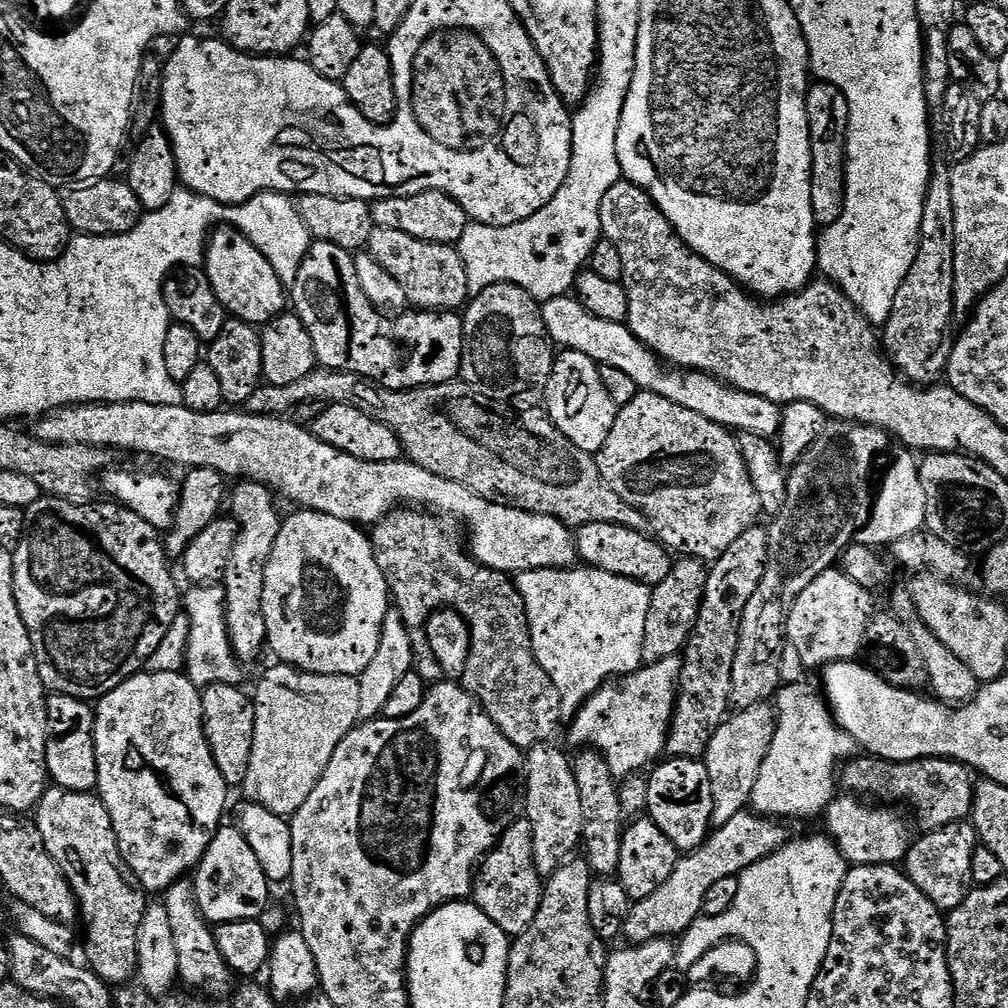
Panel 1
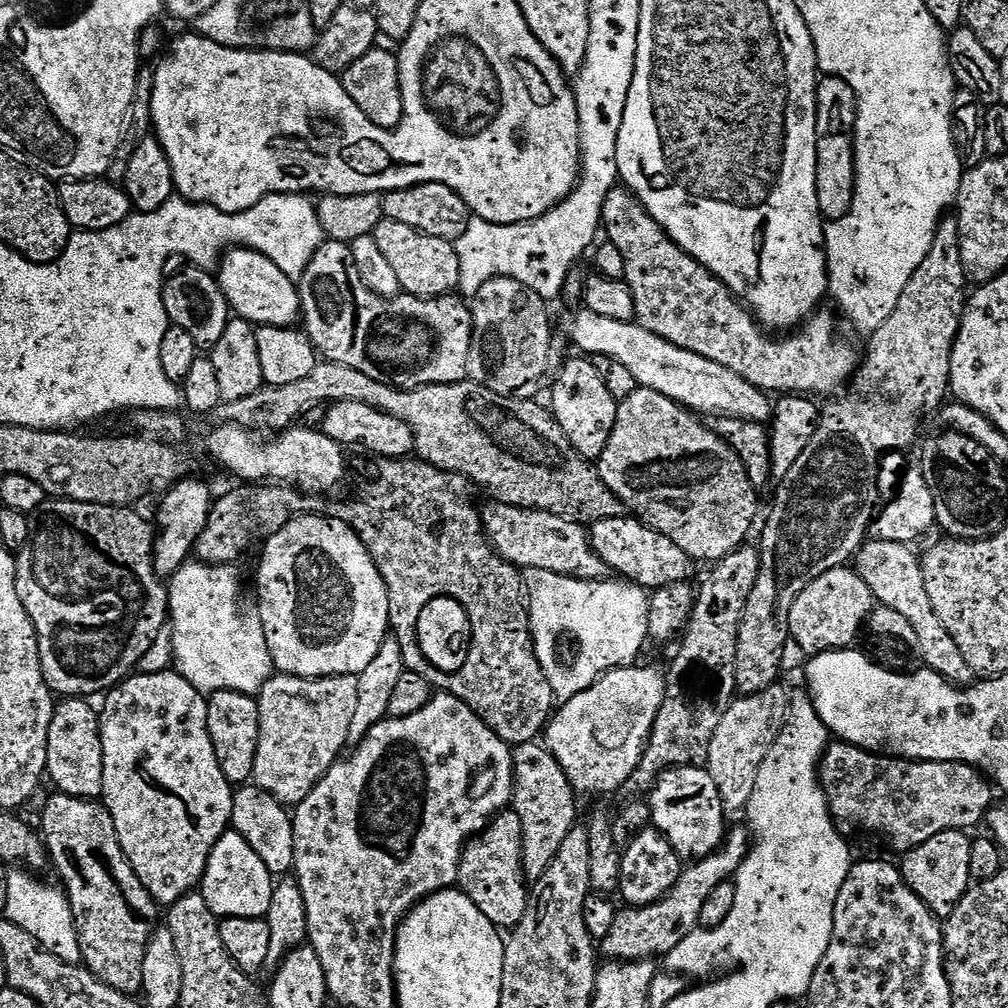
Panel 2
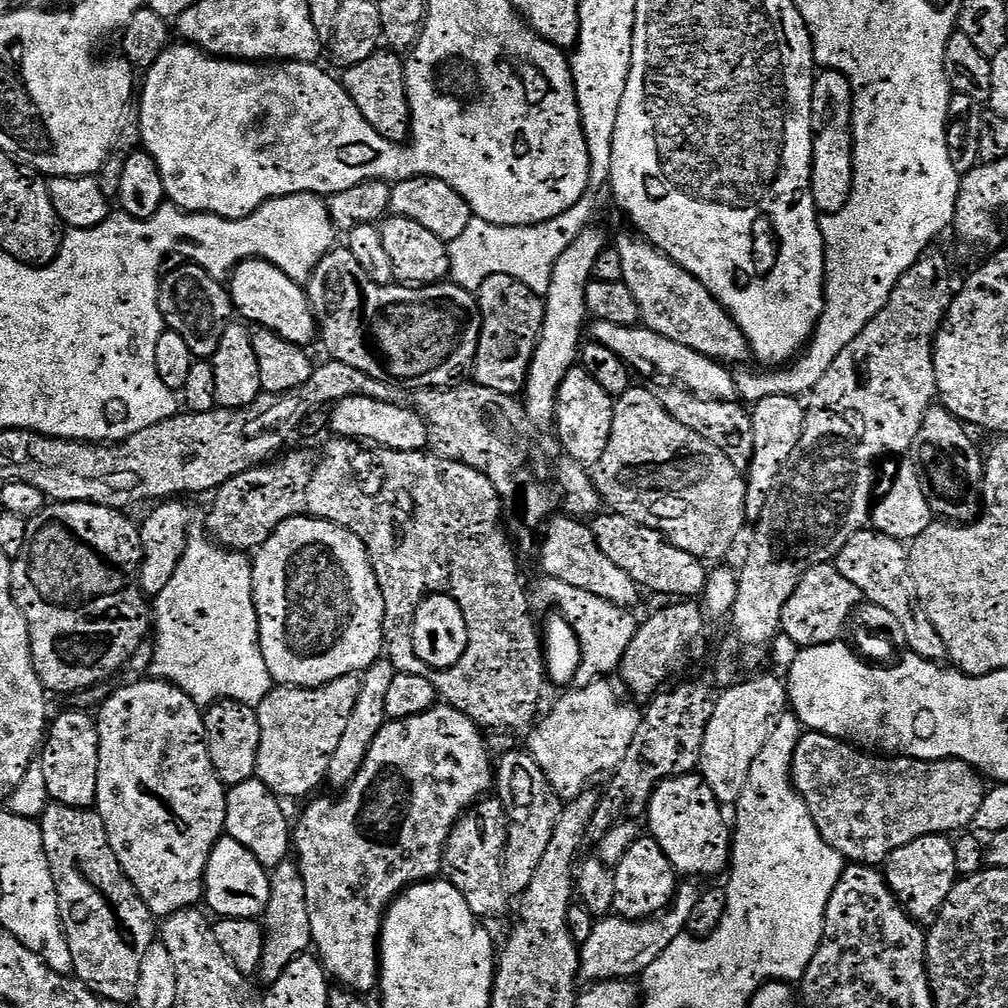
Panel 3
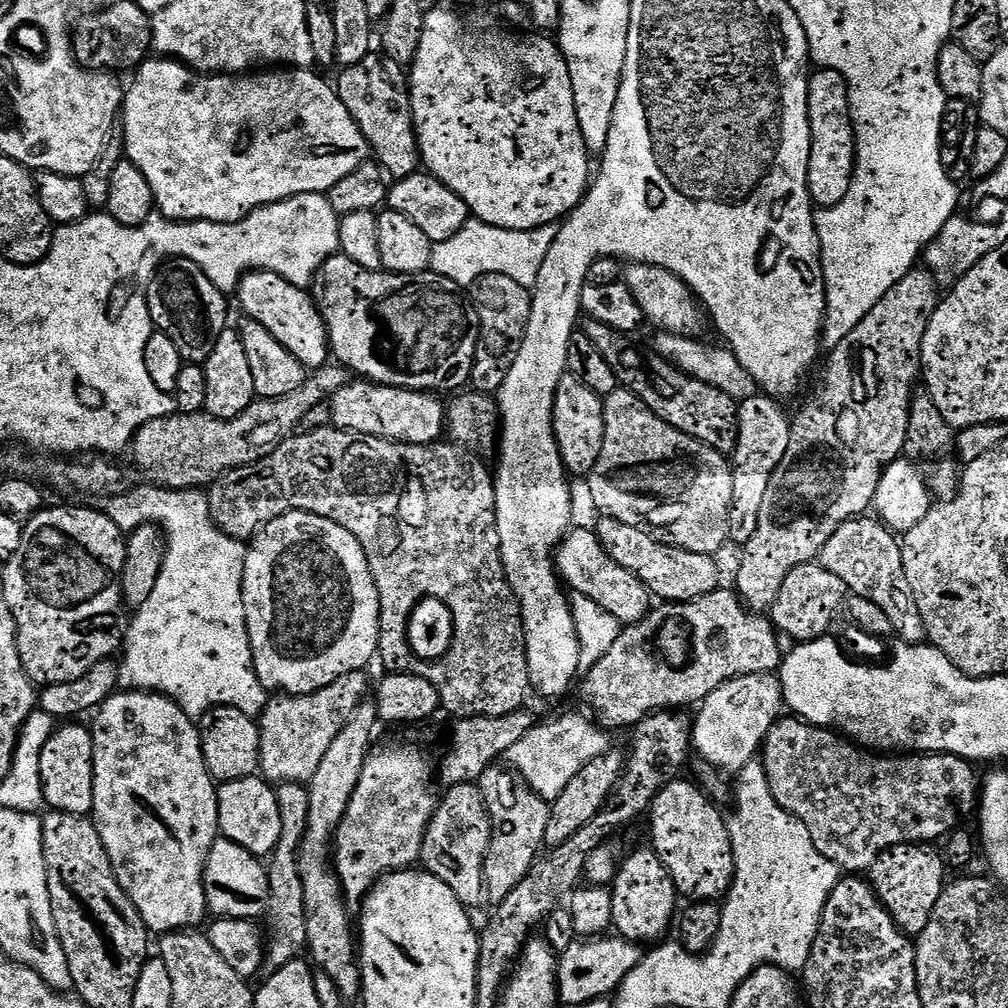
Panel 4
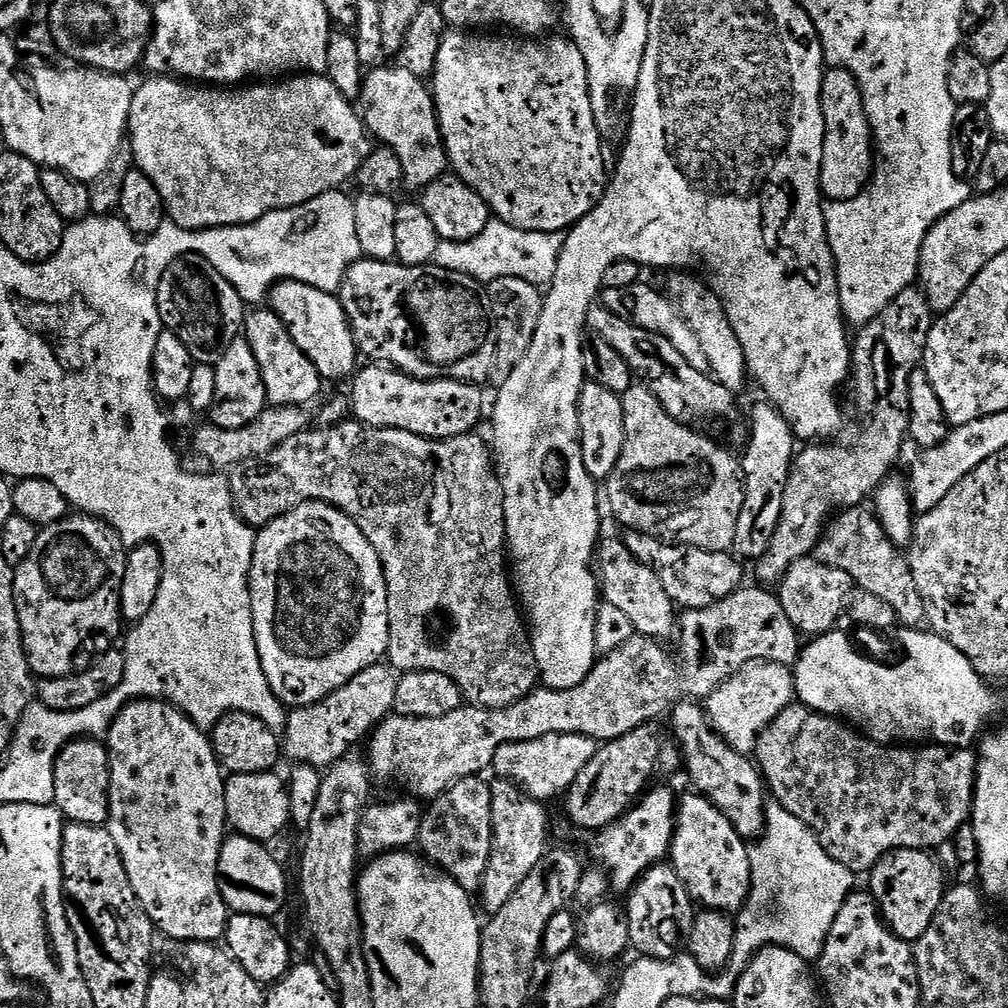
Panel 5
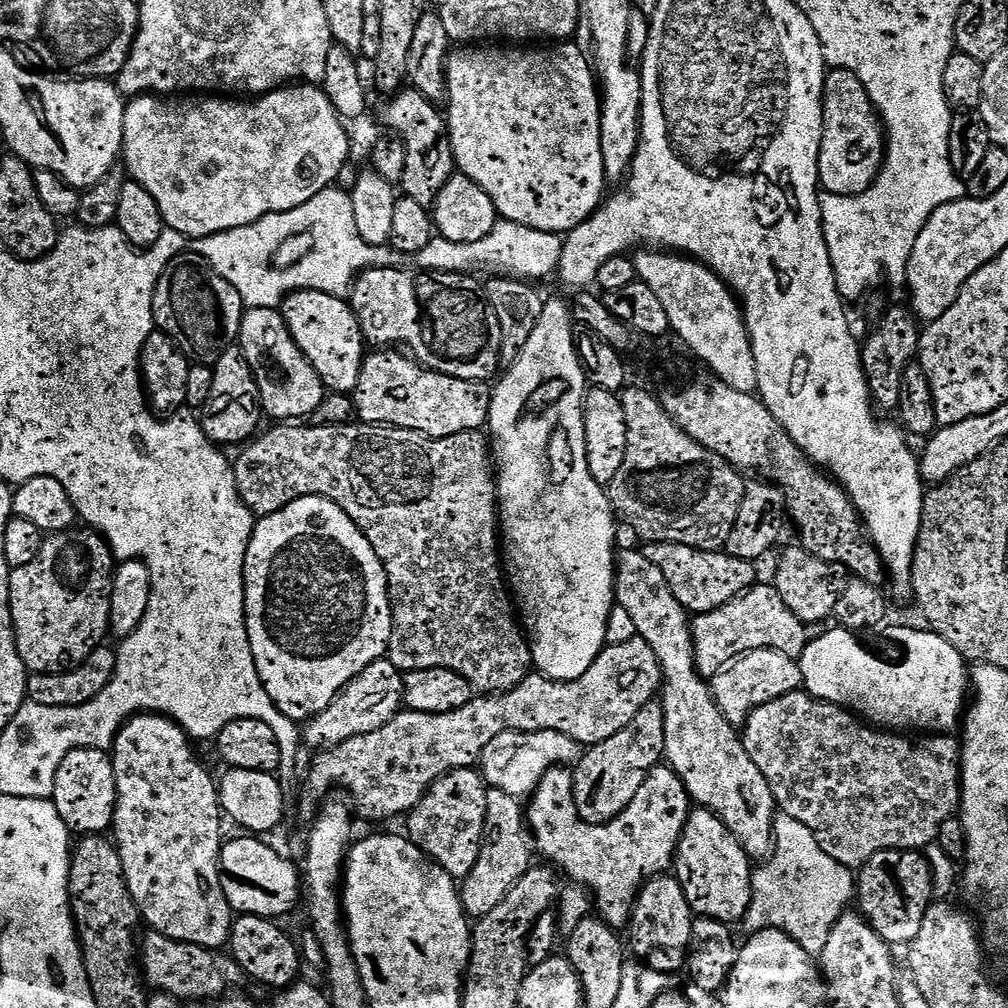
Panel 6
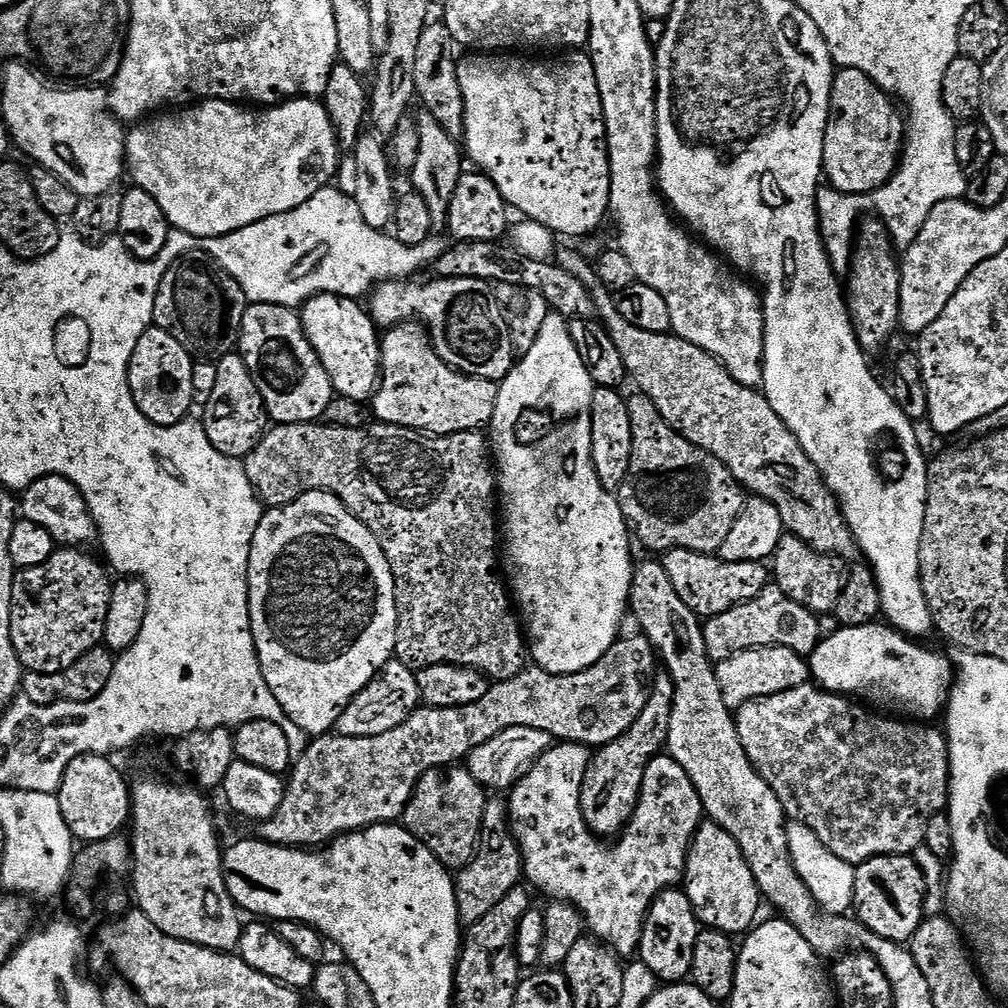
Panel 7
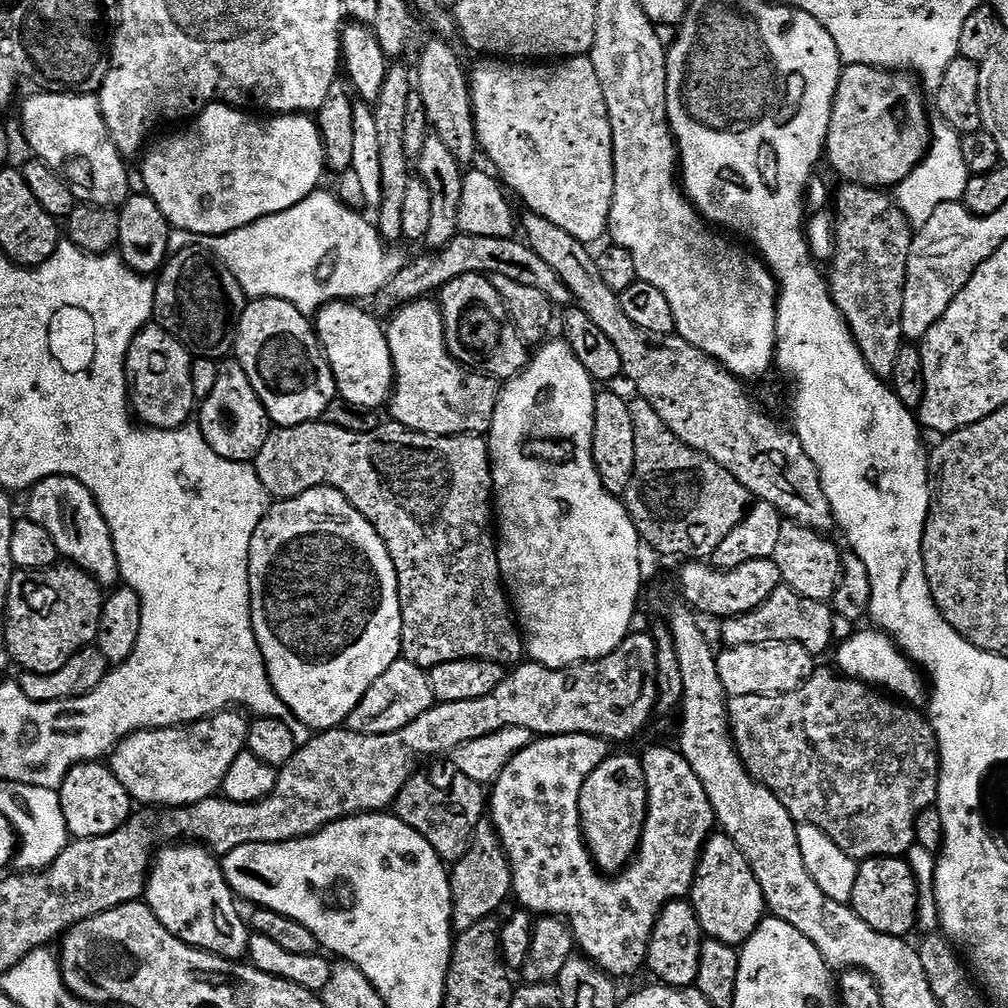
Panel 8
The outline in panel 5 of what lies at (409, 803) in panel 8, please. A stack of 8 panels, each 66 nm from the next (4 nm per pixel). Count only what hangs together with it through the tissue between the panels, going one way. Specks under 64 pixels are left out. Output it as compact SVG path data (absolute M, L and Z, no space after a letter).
M480 776L462 778L423 809L418 837L419 851L470 894L479 889L491 845L492 790L487 779L484 781Z

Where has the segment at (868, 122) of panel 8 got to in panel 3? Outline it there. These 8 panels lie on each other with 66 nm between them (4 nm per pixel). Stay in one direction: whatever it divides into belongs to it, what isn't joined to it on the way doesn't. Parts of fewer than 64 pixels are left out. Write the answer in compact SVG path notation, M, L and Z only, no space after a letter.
M824 70L814 82L812 95L812 193L817 213L831 214L842 210L852 193L852 87L847 76Z

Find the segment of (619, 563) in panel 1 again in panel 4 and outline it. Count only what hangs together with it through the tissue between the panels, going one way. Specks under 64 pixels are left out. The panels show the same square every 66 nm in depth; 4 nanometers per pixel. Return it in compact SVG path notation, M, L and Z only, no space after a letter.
M604 516L594 531L600 537L604 549L622 566L639 577L649 588L653 597L664 602L696 601L704 595L710 595L721 587L720 568L712 556L703 556L687 552L681 548L673 548L671 543L663 539L655 540L651 531L643 527L635 528L629 524L618 522L612 516Z

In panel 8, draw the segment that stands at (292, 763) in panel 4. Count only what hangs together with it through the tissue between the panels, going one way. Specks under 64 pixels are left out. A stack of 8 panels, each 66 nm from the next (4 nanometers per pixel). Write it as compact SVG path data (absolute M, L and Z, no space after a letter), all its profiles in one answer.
M401 658L392 663L386 674L376 679L370 690L366 690L356 709L348 715L346 727L350 732L361 732L367 736L400 732L410 722L414 722L414 718L431 708L433 703L432 690L428 686L428 672L414 662Z

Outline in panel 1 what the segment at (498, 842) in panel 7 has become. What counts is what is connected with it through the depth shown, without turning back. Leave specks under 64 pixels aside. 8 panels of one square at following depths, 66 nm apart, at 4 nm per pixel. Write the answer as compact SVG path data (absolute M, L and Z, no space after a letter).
M545 742L536 744L526 752L526 776L528 772L528 789L522 792L522 808L526 813L528 824L532 827L532 861L536 871L541 877L547 878L577 851L581 843L580 831L582 830L582 800L578 794L576 773L571 759L567 760L552 744Z

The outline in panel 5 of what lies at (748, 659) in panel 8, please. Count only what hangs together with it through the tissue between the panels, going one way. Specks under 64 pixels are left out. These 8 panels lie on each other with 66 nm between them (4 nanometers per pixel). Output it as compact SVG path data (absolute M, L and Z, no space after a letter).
M753 660L746 667L739 668L708 695L708 722L726 743L733 746L752 746L770 721L788 704L793 703L795 696L796 678L789 665L775 664L769 660Z

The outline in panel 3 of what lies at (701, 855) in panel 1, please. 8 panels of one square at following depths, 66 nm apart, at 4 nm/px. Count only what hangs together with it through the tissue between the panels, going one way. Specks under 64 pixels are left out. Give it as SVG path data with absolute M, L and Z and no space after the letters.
M684 882L677 887L671 904L657 916L649 916L647 920L622 920L615 914L609 914L595 921L592 933L579 945L580 966L578 976L581 981L599 982L601 980L631 981L631 976L643 977L644 971L651 963L658 960L662 950L670 946L679 936L685 935L690 913L701 894L695 883Z

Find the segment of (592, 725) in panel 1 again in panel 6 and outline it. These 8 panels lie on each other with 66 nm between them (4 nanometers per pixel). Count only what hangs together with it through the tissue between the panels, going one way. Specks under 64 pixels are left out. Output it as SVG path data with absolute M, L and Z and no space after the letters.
M554 730L503 732L494 738L494 742L490 742L490 746L486 746L480 755L478 768L489 788L497 788L517 798L528 798L550 769L571 765L579 761L581 755L581 745Z

